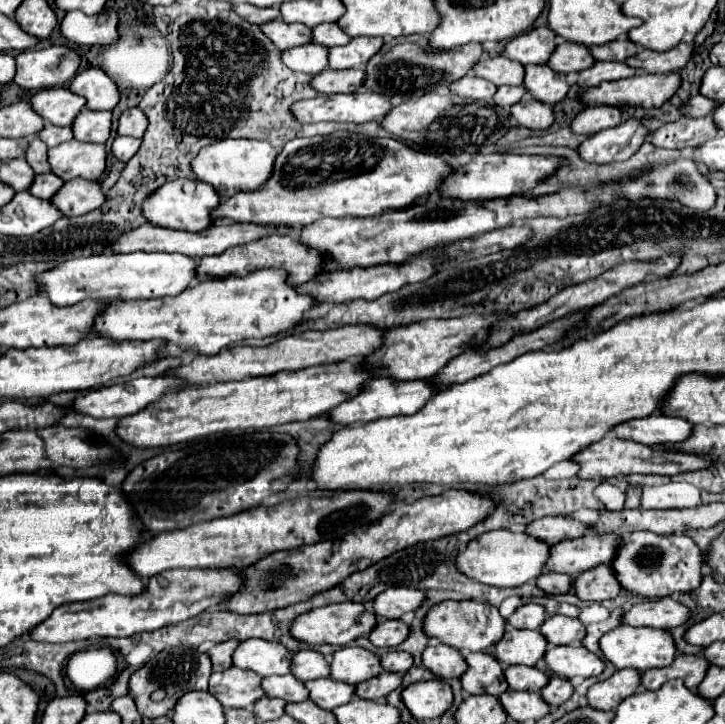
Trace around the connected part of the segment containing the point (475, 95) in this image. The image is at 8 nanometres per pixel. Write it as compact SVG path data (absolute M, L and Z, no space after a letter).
M463 76L459 82L453 82L451 88L459 96L473 98L473 100L491 100L493 94L497 92L497 86L493 86L489 80L477 78L477 76Z

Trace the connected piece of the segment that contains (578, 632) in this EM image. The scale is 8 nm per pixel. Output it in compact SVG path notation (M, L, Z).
M551 616L545 620L541 626L541 634L547 638L549 644L559 646L559 644L571 644L575 640L585 638L585 626L577 618L569 616Z

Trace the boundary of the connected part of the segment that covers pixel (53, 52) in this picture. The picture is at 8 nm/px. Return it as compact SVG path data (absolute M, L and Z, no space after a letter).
M51 46L43 50L27 50L17 54L15 82L25 90L41 90L67 84L81 66L77 50L67 46Z

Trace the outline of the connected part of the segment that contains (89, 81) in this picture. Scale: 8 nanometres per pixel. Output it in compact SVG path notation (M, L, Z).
M101 68L83 70L69 88L87 100L89 110L113 110L119 104L117 84Z

